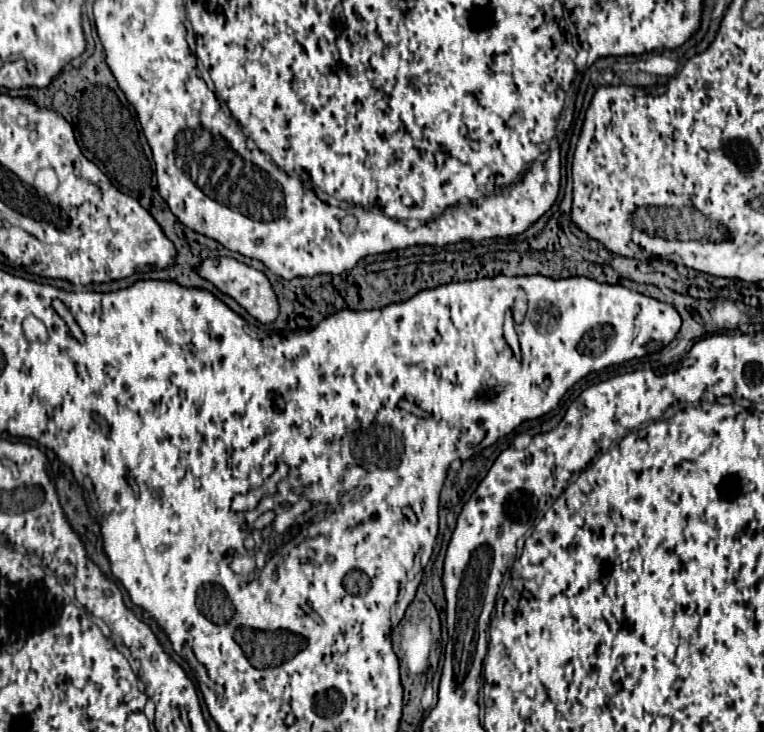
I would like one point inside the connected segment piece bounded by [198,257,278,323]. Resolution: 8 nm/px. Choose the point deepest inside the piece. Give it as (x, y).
(251, 289)

